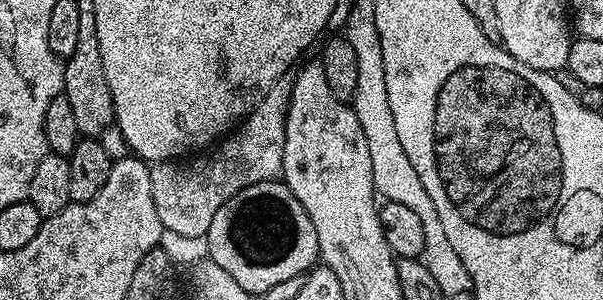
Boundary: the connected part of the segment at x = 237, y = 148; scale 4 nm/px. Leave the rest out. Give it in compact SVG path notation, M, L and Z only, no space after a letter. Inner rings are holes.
M289 77L281 78L273 88L266 91L266 95L258 101L253 112L246 115L237 127L225 135L213 148L195 153L185 160L156 162L150 166L152 200L156 200L156 213L160 216L163 230L176 232L183 236L205 238L208 228L212 228L212 220L215 218L216 212L220 212L220 208L224 208L224 204L228 200L232 200L232 196L236 196L236 192L240 192L252 184L273 182L281 175L291 87L292 82Z

